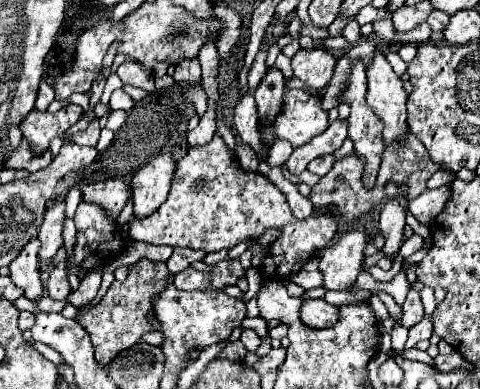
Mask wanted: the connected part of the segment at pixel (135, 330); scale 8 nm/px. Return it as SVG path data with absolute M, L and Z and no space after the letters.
M148 258L138 260L128 268L128 278L126 280L114 280L104 294L104 298L90 308L80 308L78 310L78 322L88 330L90 340L96 350L96 362L102 364L104 368L116 358L122 350L134 346L144 334L158 330L154 322L150 322L150 302L166 290L166 286L172 284L172 274L166 266L166 262L152 262Z

